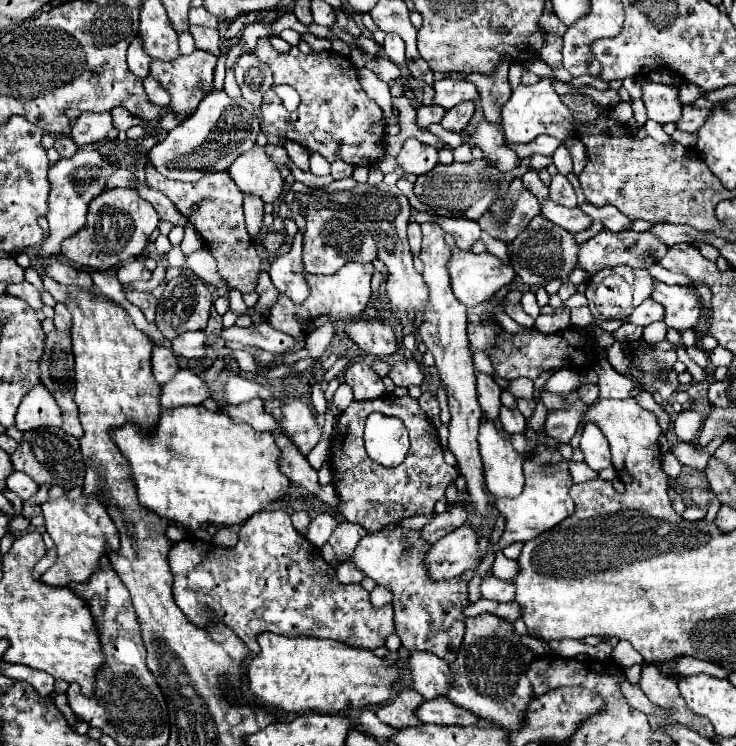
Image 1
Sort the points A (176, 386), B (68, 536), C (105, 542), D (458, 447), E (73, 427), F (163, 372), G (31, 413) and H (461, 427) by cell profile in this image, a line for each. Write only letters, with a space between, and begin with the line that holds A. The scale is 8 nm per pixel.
A
B C
D H
E
F
G

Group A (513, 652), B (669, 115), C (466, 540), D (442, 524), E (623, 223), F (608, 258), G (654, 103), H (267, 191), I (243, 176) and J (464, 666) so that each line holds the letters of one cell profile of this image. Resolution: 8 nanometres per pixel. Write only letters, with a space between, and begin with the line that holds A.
A J
B G
C
D
E
F
H I

